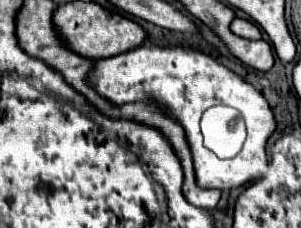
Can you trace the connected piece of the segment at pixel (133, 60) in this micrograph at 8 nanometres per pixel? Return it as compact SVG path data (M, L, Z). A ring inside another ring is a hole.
M143 45L133 51L119 53L107 59L95 59L93 63L95 65L87 75L87 83L95 89L97 95L107 99L111 105L121 107L127 103L145 103L149 99L155 99L157 103L165 105L165 113L171 119L175 119L185 131L193 155L195 179L199 187L229 191L249 181L255 181L267 173L269 161L267 161L265 145L269 135L275 131L273 111L265 101L265 97L261 95L261 91L245 83L227 67L213 61L209 55L183 47L161 49L153 45ZM213 105L227 105L237 109L239 117L247 125L245 145L239 151L239 155L233 159L219 159L215 153L203 147L199 119L203 111Z

